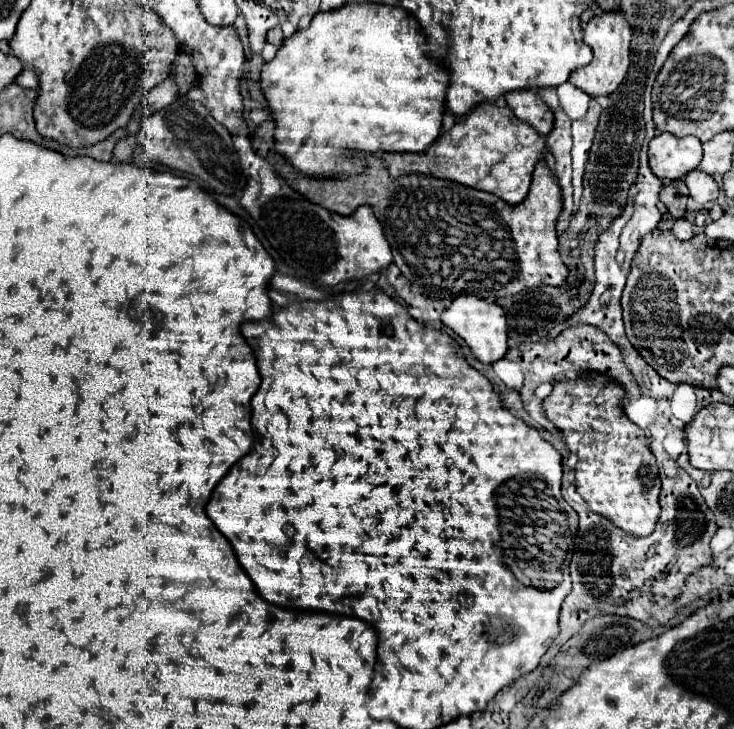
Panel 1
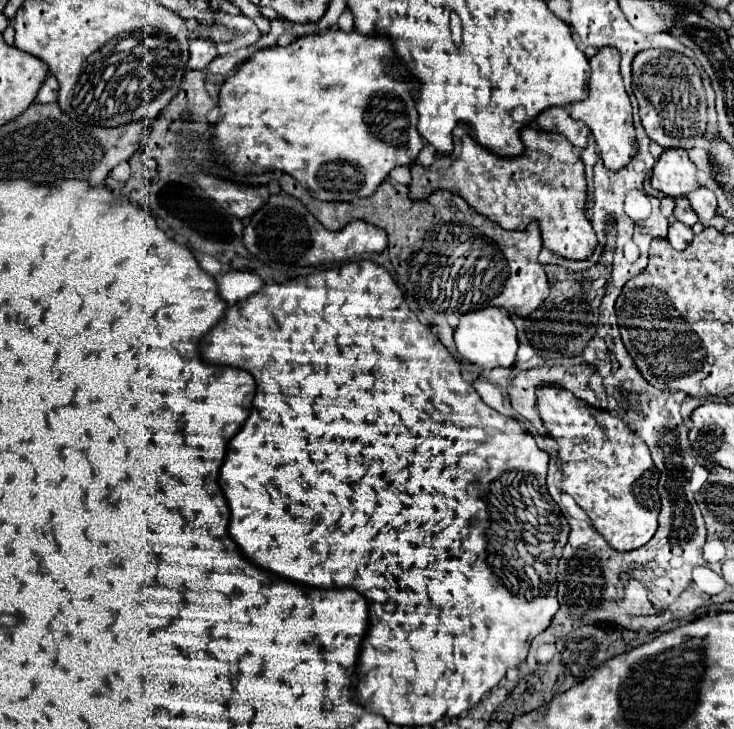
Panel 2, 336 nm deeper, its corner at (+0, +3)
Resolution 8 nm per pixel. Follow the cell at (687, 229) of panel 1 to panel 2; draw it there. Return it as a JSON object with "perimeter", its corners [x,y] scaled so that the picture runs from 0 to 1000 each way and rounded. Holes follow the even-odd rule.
{"perimeter":[[[920,302],[920,305],[911,307],[911,324],[909,324],[909,329],[914,332],[914,337],[920,343],[933,343],[939,337],[939,332],[944,329],[944,316],[939,310],[933,310],[933,307],[928,307],[928,305]]]}

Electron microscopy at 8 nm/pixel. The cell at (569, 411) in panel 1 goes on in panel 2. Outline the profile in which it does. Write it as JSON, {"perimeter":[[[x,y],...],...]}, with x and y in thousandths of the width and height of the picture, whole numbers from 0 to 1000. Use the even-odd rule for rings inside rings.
{"perimeter":[[[762,529],[734,532],[732,535],[732,560],[734,560],[734,571],[740,576],[740,584],[745,587],[745,595],[762,609],[759,623],[764,628],[764,647],[767,647],[764,672],[783,683],[783,689],[805,711],[808,724],[841,757],[857,757],[857,754],[865,754],[865,752],[881,746],[895,727],[898,647],[895,647],[876,604],[871,604],[865,598],[865,593],[860,593],[854,584],[849,587],[846,579],[838,576],[830,565],[802,557],[800,551],[783,546],[778,538],[767,535]]]}

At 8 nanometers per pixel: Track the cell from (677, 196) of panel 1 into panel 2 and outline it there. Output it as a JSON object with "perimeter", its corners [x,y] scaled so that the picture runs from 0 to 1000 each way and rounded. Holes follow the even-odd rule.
{"perimeter":[[[922,272],[920,274],[920,291],[917,291],[920,302],[936,307],[936,310],[944,310],[952,299],[947,299],[947,291],[941,288],[941,280],[936,272]]]}

